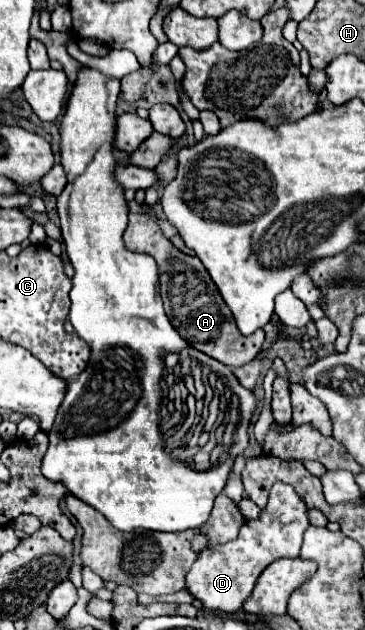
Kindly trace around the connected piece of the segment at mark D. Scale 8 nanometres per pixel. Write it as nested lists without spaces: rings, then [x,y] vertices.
[[[276,482],[270,490],[270,500],[268,500],[268,506],[260,512],[260,518],[256,520],[250,520],[242,526],[238,538],[222,544],[222,546],[212,546],[212,548],[204,548],[198,556],[198,560],[194,562],[194,566],[190,568],[188,576],[186,576],[186,590],[202,600],[204,608],[206,610],[220,610],[220,612],[226,612],[226,614],[232,614],[236,610],[242,608],[242,602],[250,596],[258,576],[262,574],[262,570],[272,564],[274,560],[278,558],[298,558],[300,556],[300,546],[302,546],[302,534],[306,532],[306,528],[310,526],[310,520],[308,520],[308,508],[306,504],[300,500],[300,496],[294,492],[292,486],[288,484],[282,484],[282,482]]]

